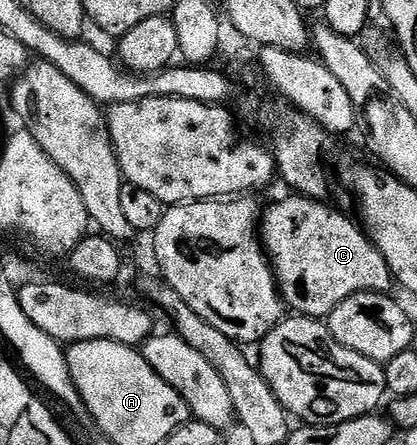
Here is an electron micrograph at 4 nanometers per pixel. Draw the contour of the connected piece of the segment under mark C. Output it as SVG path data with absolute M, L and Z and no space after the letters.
M300 196L288 197L274 206L264 207L259 219L259 237L273 273L277 275L277 289L290 311L306 318L325 320L333 309L347 300L347 296L359 292L384 294L392 291L395 279L387 260L383 260L377 245L356 221L353 223L347 215L325 206L329 204L324 201Z

